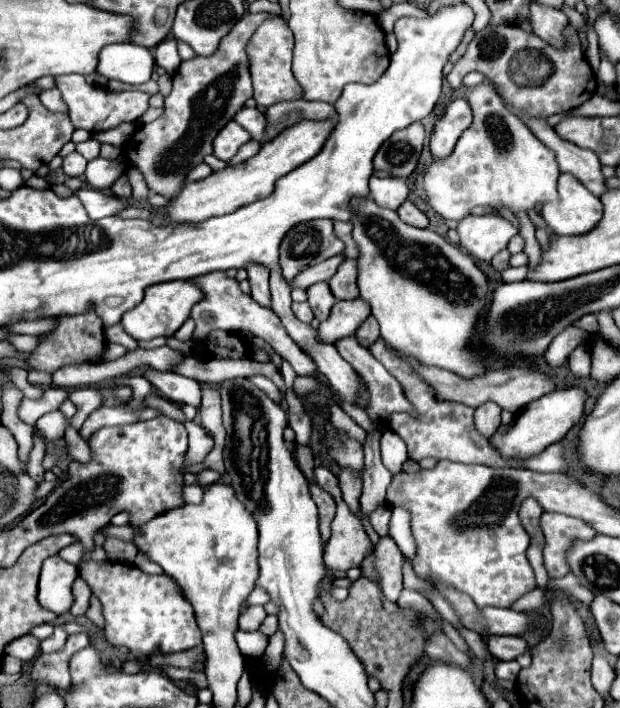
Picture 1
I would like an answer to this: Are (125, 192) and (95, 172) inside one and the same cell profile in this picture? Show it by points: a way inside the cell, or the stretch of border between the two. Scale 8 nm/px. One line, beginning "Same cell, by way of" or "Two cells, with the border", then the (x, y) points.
Two cells, with the border (110, 192), (112, 184), (114, 184), (114, 182), (120, 176), (122, 176), (122, 174), (126, 173)

